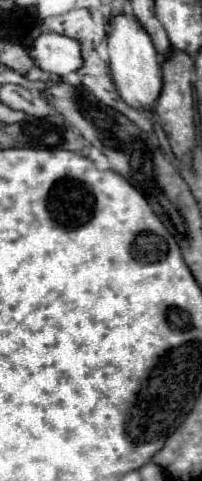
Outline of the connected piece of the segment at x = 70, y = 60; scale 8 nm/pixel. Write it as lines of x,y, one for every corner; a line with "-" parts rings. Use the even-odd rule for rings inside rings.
40,34
28,48
34,64
50,74
66,76
82,66
80,44
60,34

